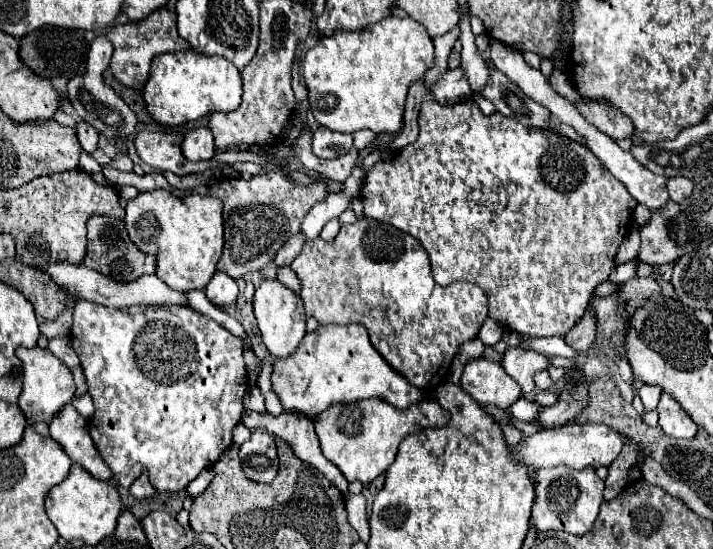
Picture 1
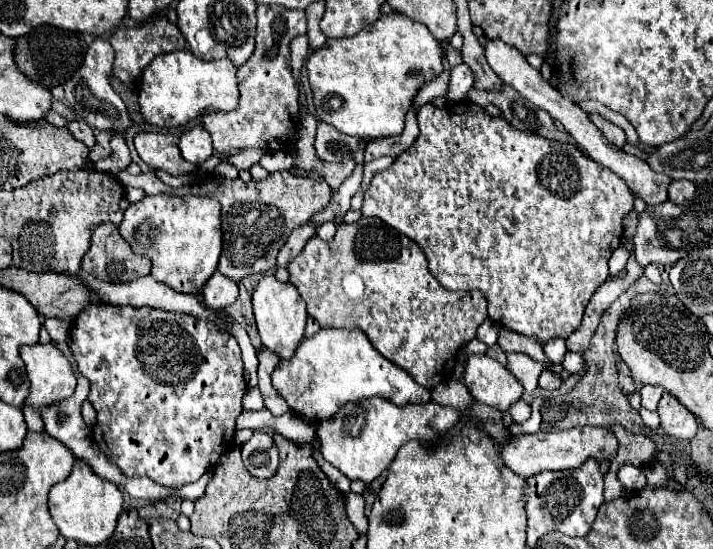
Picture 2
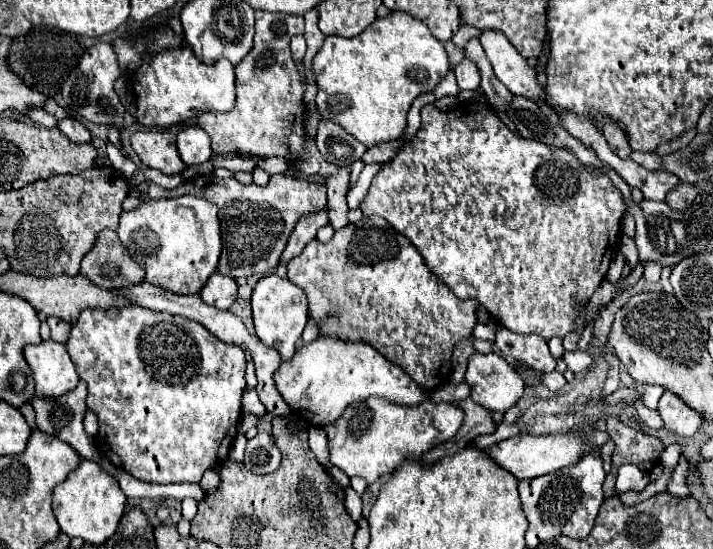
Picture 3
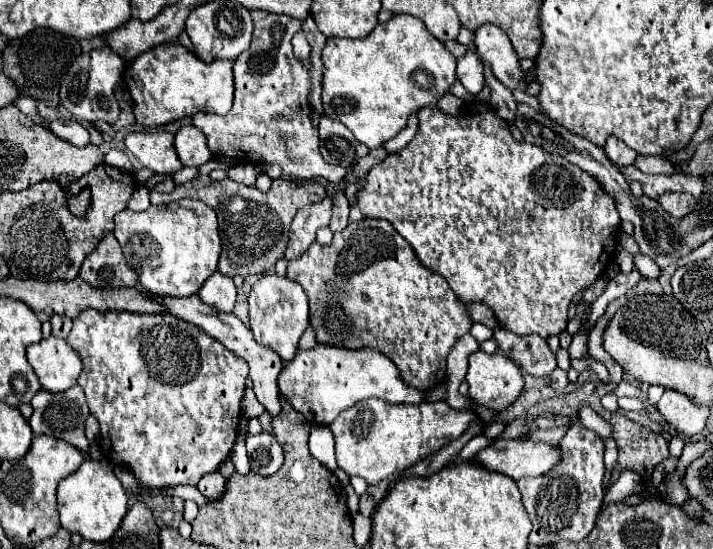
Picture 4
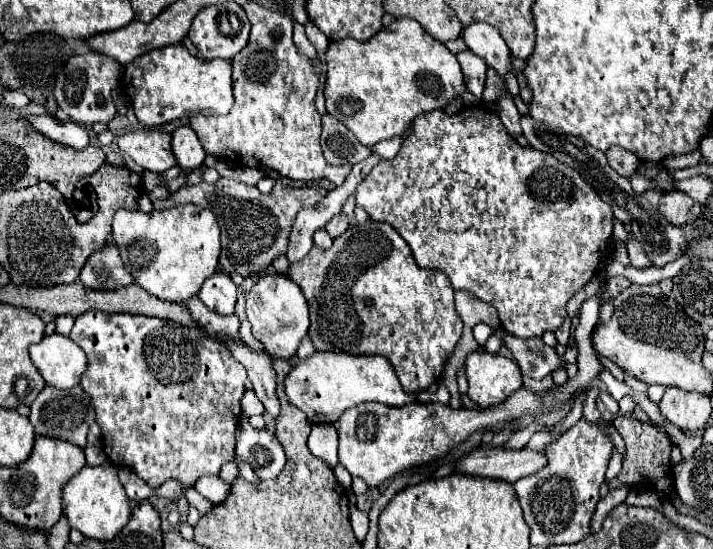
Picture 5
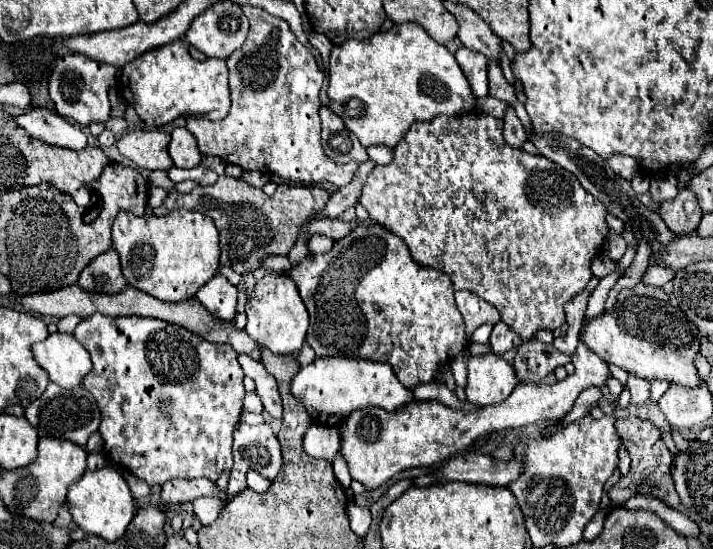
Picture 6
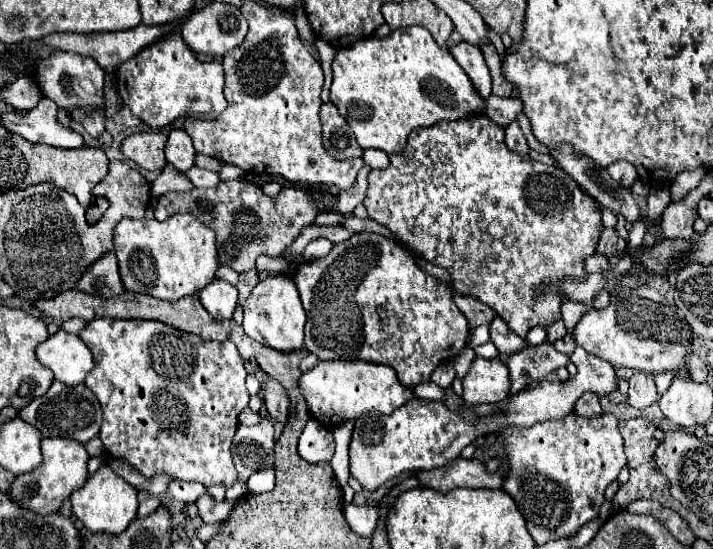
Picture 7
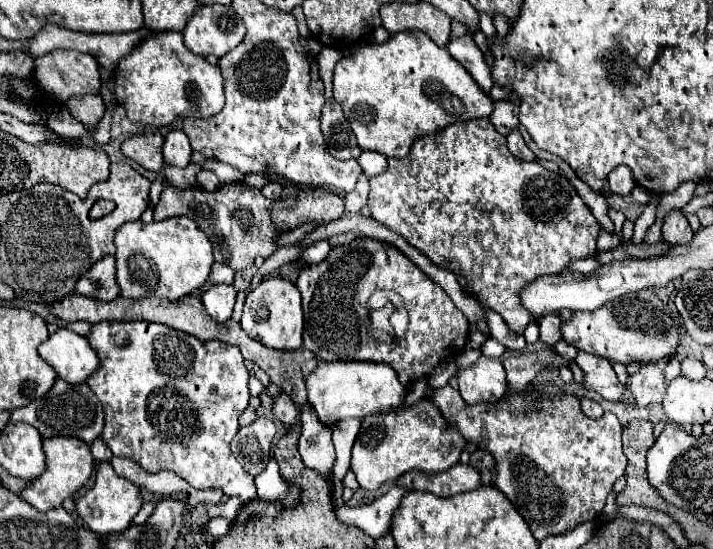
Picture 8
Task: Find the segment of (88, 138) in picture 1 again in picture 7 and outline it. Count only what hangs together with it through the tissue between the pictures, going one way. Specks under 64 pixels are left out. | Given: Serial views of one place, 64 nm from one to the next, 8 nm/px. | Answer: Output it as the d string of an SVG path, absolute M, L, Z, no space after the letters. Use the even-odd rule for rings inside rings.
M42 98L38 106L28 110L26 114L2 114L2 122L6 124L6 130L24 136L28 142L44 142L58 148L84 146L84 138L78 132L58 122L58 110L54 108L54 102L50 98Z

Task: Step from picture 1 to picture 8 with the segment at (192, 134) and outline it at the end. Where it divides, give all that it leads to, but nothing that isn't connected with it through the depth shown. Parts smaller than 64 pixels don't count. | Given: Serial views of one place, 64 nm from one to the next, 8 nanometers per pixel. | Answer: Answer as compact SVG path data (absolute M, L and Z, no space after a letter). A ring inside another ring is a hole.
M170 130L164 142L164 160L166 164L186 168L192 158L192 146L188 136L182 130Z

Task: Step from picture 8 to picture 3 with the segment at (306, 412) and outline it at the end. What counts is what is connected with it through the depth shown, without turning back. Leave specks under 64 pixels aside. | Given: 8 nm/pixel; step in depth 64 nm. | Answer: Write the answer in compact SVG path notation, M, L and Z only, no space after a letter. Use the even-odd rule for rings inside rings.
M312 426L312 428L308 430L308 434L310 434L310 450L312 450L314 456L318 458L318 462L320 462L322 466L330 466L330 462L328 462L328 444L326 444L326 434L324 434L324 430L318 428L318 426Z

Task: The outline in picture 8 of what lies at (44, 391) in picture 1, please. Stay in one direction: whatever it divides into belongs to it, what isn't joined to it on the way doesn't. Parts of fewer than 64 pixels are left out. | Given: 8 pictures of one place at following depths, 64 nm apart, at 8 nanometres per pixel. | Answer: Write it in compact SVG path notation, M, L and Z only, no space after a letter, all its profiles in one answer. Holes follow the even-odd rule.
M60 328L52 334L38 348L38 354L70 384L82 384L98 368L98 356L88 340L68 328Z

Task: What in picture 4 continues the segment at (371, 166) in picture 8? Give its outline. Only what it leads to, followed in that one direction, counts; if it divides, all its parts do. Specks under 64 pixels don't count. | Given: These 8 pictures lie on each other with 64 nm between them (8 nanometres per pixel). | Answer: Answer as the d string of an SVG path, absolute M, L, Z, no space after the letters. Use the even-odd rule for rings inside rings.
M414 114L412 118L410 118L410 124L408 124L408 128L406 130L402 130L396 138L392 138L390 142L386 142L384 144L384 148L392 154L392 152L398 152L398 150L402 150L412 138L414 138L414 134L416 134L416 130L418 130L418 116Z

